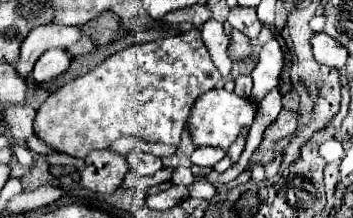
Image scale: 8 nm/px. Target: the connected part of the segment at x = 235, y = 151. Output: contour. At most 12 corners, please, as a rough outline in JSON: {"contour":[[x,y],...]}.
{"contour":[[249,127],[243,128],[238,139],[226,153],[233,166],[245,148]]}

